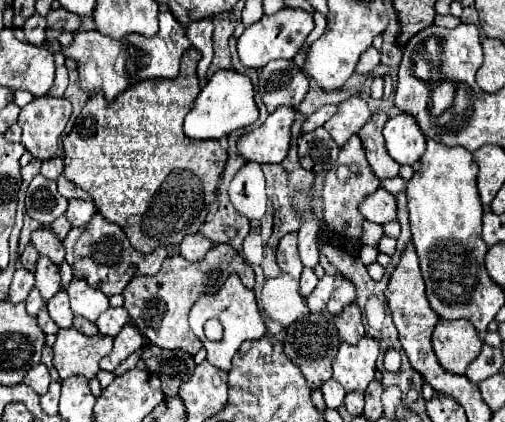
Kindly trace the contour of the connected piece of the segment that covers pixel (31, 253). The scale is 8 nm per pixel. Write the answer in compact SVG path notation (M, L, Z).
M29 244L29 248L25 248L25 250L23 250L23 254L19 256L19 262L21 262L21 266L23 266L23 268L27 268L29 272L35 272L35 262L37 262L37 258L39 258L37 250Z

